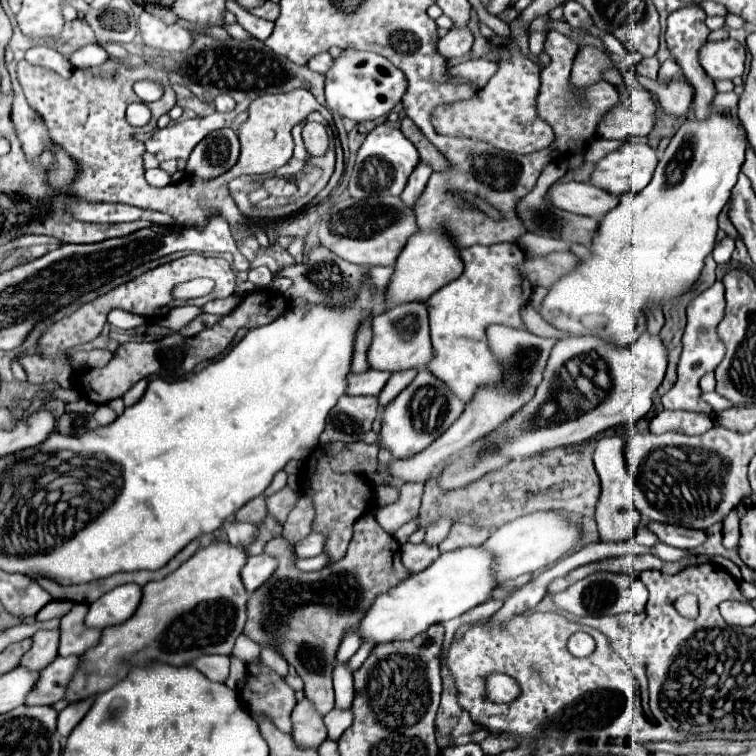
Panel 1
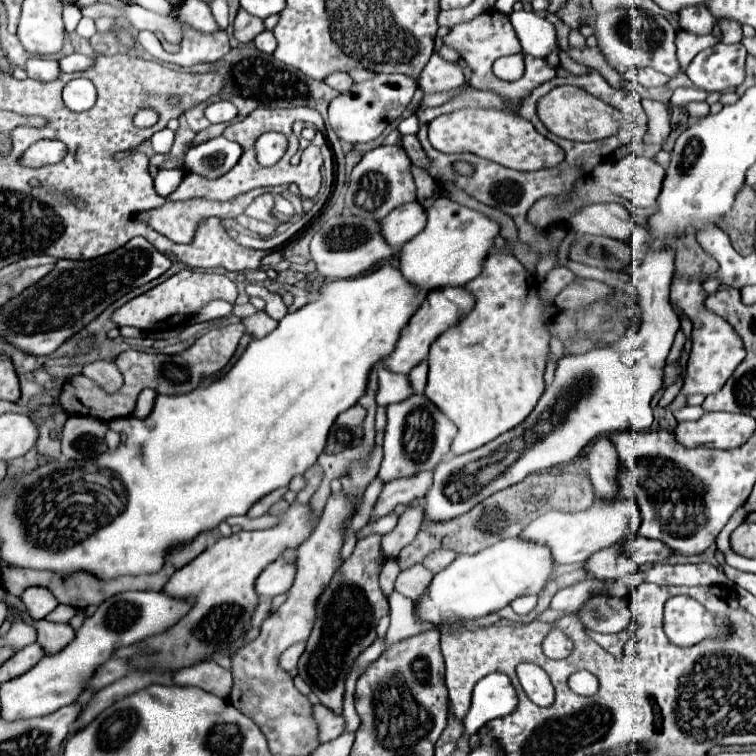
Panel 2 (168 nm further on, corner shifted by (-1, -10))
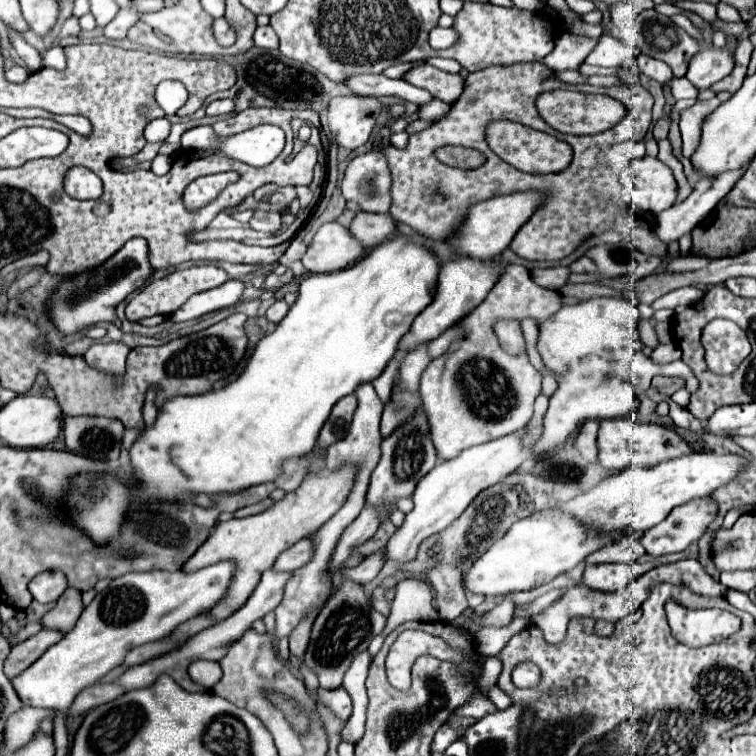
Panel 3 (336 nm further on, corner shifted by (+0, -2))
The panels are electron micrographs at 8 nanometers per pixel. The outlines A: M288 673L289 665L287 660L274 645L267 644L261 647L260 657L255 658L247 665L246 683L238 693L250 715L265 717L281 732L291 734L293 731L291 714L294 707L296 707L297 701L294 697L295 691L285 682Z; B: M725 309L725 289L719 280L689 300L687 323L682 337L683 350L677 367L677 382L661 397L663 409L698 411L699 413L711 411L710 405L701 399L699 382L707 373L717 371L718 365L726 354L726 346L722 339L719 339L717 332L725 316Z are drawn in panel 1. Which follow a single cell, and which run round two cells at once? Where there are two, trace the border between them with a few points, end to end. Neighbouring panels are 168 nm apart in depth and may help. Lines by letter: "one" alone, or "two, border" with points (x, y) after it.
A: two, border (260, 656), (272, 670), (284, 677)
B: one

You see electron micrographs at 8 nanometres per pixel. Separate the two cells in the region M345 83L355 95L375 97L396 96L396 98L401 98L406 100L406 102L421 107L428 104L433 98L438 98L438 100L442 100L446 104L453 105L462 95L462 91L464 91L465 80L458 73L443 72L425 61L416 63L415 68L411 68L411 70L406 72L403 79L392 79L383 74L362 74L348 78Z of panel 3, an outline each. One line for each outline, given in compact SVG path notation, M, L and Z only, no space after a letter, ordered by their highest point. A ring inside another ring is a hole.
M429 62L416 63L403 77L406 82L428 90L433 98L438 98L446 104L453 105L464 91L465 80L460 74L443 72Z
M383 74L356 75L348 78L345 83L355 95L360 96L396 96L419 107L433 100L428 90L413 86L404 79L392 79Z

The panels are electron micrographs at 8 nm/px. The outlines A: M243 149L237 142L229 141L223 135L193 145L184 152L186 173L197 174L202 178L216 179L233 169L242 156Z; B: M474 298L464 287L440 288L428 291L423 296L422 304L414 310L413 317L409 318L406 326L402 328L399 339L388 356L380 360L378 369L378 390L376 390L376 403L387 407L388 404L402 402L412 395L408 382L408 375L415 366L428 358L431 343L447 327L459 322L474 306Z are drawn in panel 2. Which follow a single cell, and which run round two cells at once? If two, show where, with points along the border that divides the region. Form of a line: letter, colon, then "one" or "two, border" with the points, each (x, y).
A: one
B: two, border (381, 367), (383, 366), (391, 371), (407, 375)

